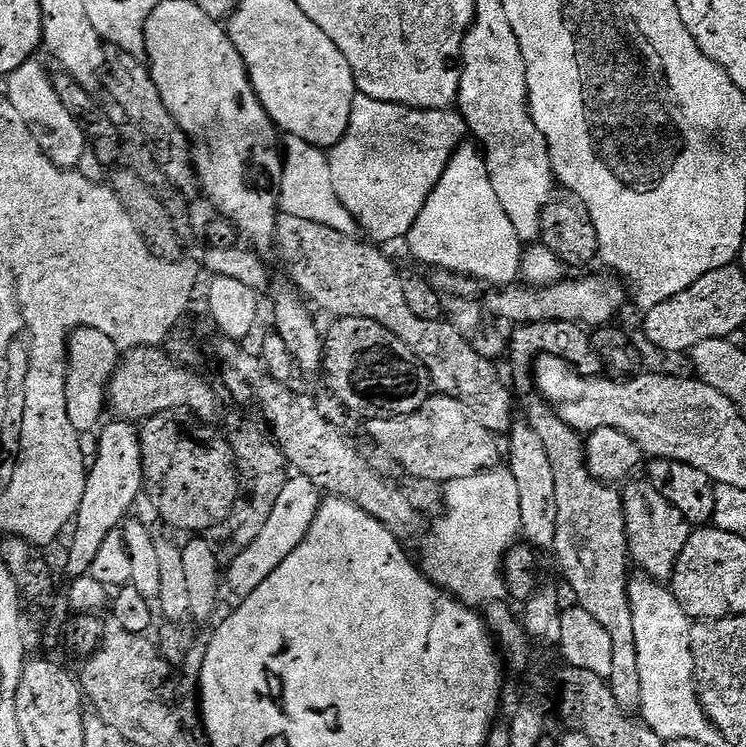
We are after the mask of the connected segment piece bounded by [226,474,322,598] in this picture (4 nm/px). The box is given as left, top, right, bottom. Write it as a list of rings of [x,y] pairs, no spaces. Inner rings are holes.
[[[289,475],[286,486],[282,486],[282,494],[278,494],[278,502],[274,502],[274,510],[270,510],[270,518],[266,518],[266,526],[262,526],[262,534],[258,534],[258,538],[254,538],[254,542],[250,542],[250,546],[246,546],[246,550],[227,565],[226,584],[237,592],[237,597],[249,596],[254,589],[262,586],[262,582],[266,582],[276,567],[299,546],[302,538],[306,538],[321,499],[321,493],[310,478]]]

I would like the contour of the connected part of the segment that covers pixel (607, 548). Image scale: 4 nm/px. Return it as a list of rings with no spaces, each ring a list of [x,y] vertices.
[[[516,360],[512,364],[512,380],[517,397],[524,396],[524,412],[526,422],[538,434],[546,458],[550,458],[550,467],[554,470],[554,502],[556,503],[556,533],[554,546],[551,551],[556,555],[560,568],[564,571],[564,580],[572,587],[576,595],[575,603],[586,614],[591,614],[594,622],[610,634],[610,646],[614,646],[610,674],[608,675],[608,689],[611,690],[618,706],[625,710],[636,710],[640,707],[641,683],[638,682],[638,652],[634,646],[634,620],[630,614],[628,602],[628,582],[630,579],[630,557],[628,555],[628,535],[624,521],[624,502],[619,491],[616,492],[611,483],[592,476],[588,469],[588,462],[584,459],[584,440],[581,433],[566,426],[560,416],[557,416],[552,405],[545,402],[544,397],[534,390],[534,376],[530,371],[530,364],[524,360]]]

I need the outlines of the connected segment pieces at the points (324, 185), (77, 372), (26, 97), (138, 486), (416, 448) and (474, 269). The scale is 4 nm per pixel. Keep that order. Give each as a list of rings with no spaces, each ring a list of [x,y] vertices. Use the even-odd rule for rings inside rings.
[[[296,140],[296,160],[284,160],[284,173],[280,183],[280,212],[294,214],[294,218],[307,218],[310,222],[322,222],[322,226],[330,226],[330,230],[338,230],[338,234],[359,237],[360,223],[342,206],[338,194],[334,190],[334,178],[330,174],[330,162],[325,149],[315,148],[310,142]]]
[[[75,328],[68,338],[66,414],[70,414],[70,426],[74,426],[76,432],[87,434],[91,428],[99,429],[105,419],[108,383],[122,355],[116,347],[117,341],[97,328]]]
[[[36,58],[30,59],[7,76],[6,95],[14,110],[22,114],[22,122],[26,122],[38,146],[42,146],[46,158],[50,158],[50,162],[54,162],[59,168],[75,169],[79,165],[76,163],[83,158],[84,152],[86,156],[90,148],[85,125],[76,120],[74,114],[66,110],[66,106],[62,106],[62,98],[58,98],[58,90],[54,90],[50,72],[38,61]]]
[[[119,418],[109,422],[112,423],[105,423],[99,431],[97,456],[93,464],[91,461],[82,502],[72,524],[74,534],[66,558],[66,572],[72,580],[91,571],[102,542],[124,522],[128,510],[143,491],[139,429],[131,421]]]
[[[429,395],[428,401],[414,414],[392,416],[388,420],[368,420],[368,436],[396,463],[401,464],[416,480],[433,480],[443,486],[450,480],[470,478],[482,470],[476,461],[476,452],[484,448],[489,465],[496,466],[502,460],[502,448],[496,445],[497,437],[486,426],[467,415],[462,406],[449,396]]]
[[[475,142],[458,145],[422,214],[418,214],[414,226],[408,231],[406,245],[414,255],[421,255],[421,262],[429,264],[432,270],[455,272],[457,276],[471,278],[481,285],[500,286],[505,283],[504,276],[514,272],[513,265],[511,268],[503,264],[503,260],[508,243],[515,240],[514,225],[506,218],[506,210],[502,210],[502,202],[498,202],[494,186],[490,186],[490,174],[480,145]],[[436,204],[440,204],[437,229],[431,224]]]

